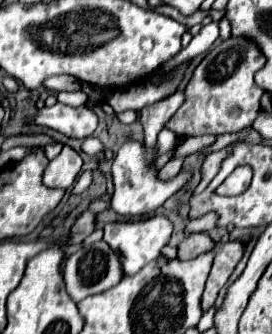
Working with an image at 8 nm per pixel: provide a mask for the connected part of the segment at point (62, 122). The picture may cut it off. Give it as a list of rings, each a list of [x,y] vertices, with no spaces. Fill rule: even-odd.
[[[57,103],[53,107],[39,109],[33,117],[27,119],[27,123],[39,125],[39,127],[49,127],[49,129],[59,131],[73,139],[85,139],[85,137],[93,135],[93,131],[97,129],[97,115],[93,111],[89,111],[85,105],[75,109],[75,107]]]

